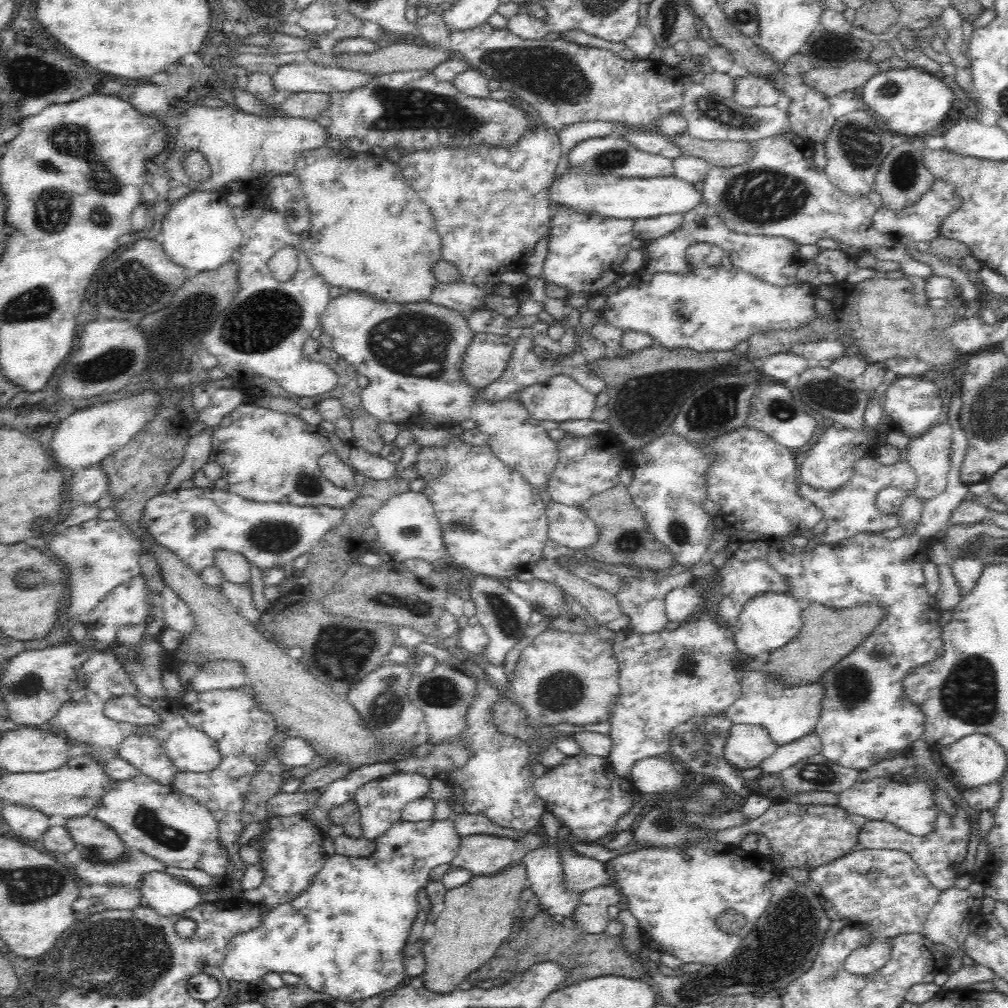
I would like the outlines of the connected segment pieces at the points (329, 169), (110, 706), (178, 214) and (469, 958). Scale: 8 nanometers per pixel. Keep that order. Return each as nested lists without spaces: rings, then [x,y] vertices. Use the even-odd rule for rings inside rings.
[[[350,144],[350,148],[342,147],[337,150],[322,146],[319,149],[298,153],[295,158],[293,174],[298,177],[302,192],[308,202],[308,211],[310,211],[309,230],[302,235],[301,247],[315,274],[322,278],[330,288],[337,288],[342,292],[360,291],[382,301],[418,302],[428,300],[432,286],[436,282],[432,276],[431,268],[437,260],[441,259],[440,240],[438,240],[438,234],[436,234],[436,228],[434,228],[436,224],[434,224],[430,210],[422,204],[418,194],[404,180],[404,175],[400,172],[399,166],[389,161],[388,158],[373,156],[368,150],[356,148],[354,144]]]
[[[119,696],[110,699],[105,706],[105,714],[116,722],[124,722],[136,726],[141,731],[148,726],[160,726],[162,717],[152,710],[152,707],[131,696]]]
[[[192,191],[170,208],[161,220],[161,239],[164,254],[187,273],[203,273],[229,262],[230,257],[242,246],[242,233],[235,225],[232,207],[226,202],[226,191]]]
[[[512,862],[492,876],[474,876],[446,894],[436,916],[436,931],[421,949],[425,956],[423,982],[433,993],[447,993],[466,984],[467,976],[496,958],[496,951],[513,930],[515,910],[525,892],[528,871],[523,862]]]

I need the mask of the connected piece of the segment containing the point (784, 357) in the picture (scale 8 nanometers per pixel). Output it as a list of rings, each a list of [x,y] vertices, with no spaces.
[[[792,352],[780,353],[766,358],[762,366],[762,374],[776,378],[775,382],[783,384],[794,376],[800,376],[808,367],[808,359],[804,356]]]

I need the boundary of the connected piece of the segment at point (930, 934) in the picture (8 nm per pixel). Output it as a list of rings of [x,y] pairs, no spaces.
[[[973,883],[969,889],[961,890],[956,886],[950,886],[948,890],[940,890],[938,902],[933,907],[933,910],[928,913],[924,921],[924,930],[922,935],[936,947],[942,947],[949,956],[963,956],[963,947],[968,939],[968,923],[967,914],[970,908],[980,908],[980,898],[982,889],[978,883]]]

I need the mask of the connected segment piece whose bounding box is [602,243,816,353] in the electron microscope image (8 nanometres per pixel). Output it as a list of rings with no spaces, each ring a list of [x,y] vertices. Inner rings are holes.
[[[700,243],[690,246],[687,251],[688,263],[697,268],[693,273],[687,275],[671,272],[649,273],[641,269],[630,286],[618,290],[616,294],[606,299],[602,308],[603,320],[608,326],[614,326],[620,330],[644,332],[653,340],[655,346],[666,350],[690,349],[703,353],[730,352],[755,334],[770,329],[800,328],[812,317],[816,318],[816,311],[814,311],[816,288],[810,283],[774,286],[736,267],[730,258],[730,253],[722,248]]]

